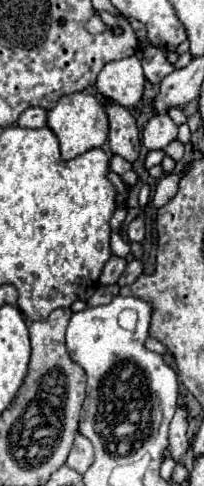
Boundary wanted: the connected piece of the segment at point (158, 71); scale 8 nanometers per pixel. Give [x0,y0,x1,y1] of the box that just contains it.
[142,46,174,84]

